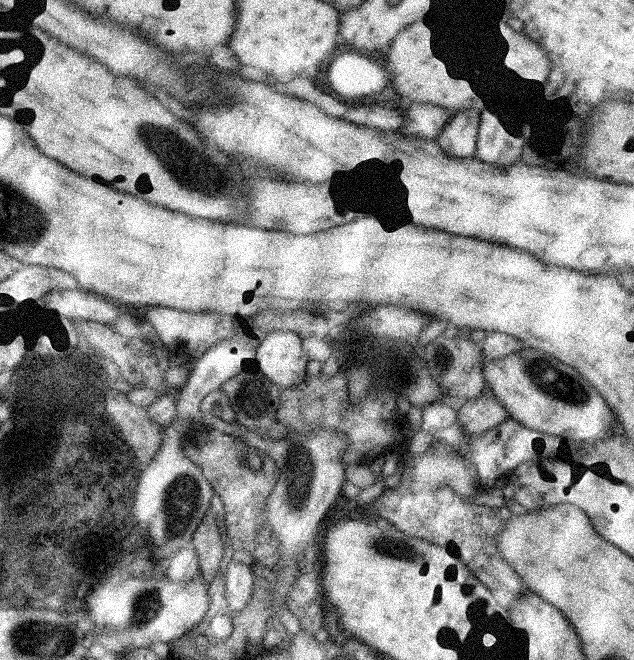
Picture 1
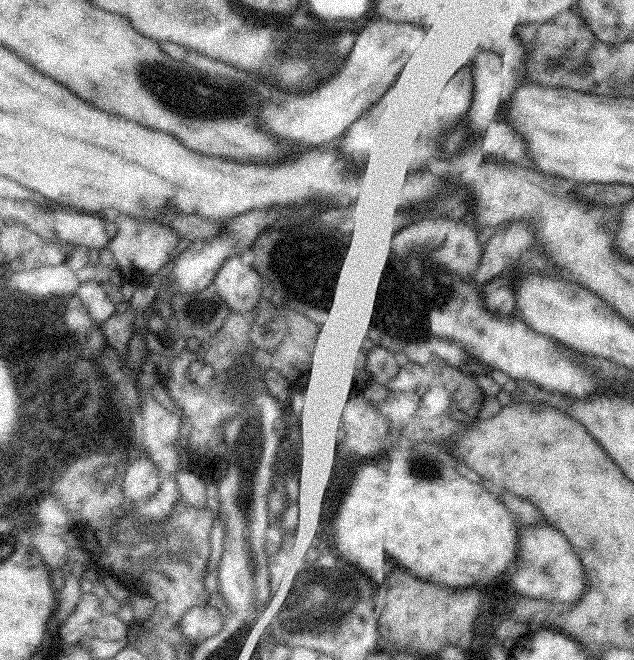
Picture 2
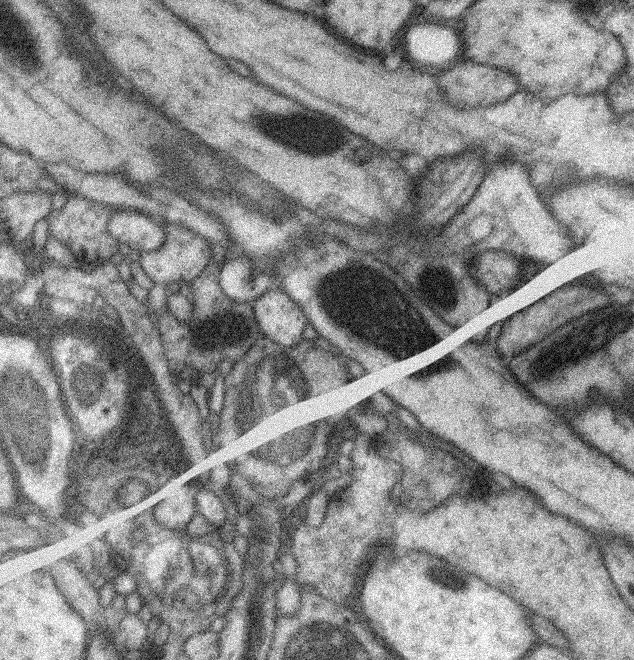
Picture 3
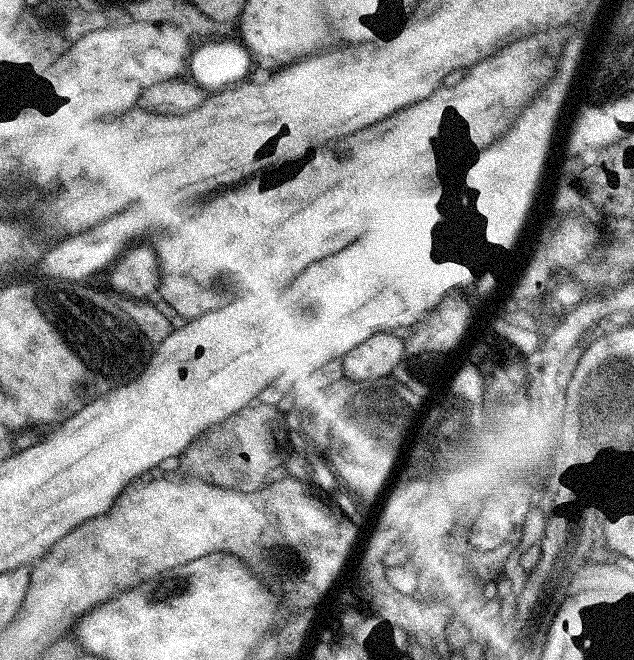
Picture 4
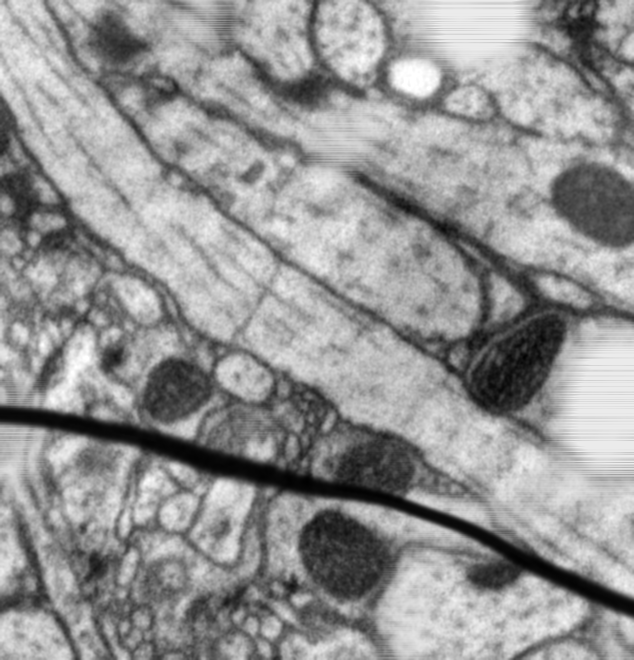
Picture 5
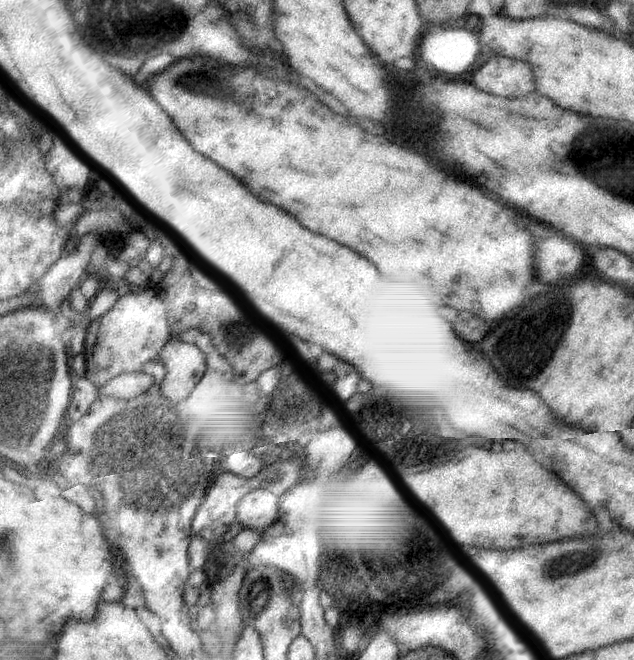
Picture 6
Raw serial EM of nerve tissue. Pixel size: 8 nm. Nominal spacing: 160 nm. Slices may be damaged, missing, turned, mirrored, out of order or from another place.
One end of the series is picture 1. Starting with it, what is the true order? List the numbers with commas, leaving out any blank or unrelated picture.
1, 2, 3, 4, 5, 6

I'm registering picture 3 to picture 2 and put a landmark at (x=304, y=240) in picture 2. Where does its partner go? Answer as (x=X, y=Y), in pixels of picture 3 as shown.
(x=352, y=279)

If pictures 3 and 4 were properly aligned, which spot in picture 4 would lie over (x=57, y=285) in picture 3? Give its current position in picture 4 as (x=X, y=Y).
(x=556, y=299)

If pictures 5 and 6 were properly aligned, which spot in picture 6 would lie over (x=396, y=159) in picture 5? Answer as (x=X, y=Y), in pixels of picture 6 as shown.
(x=412, y=129)

